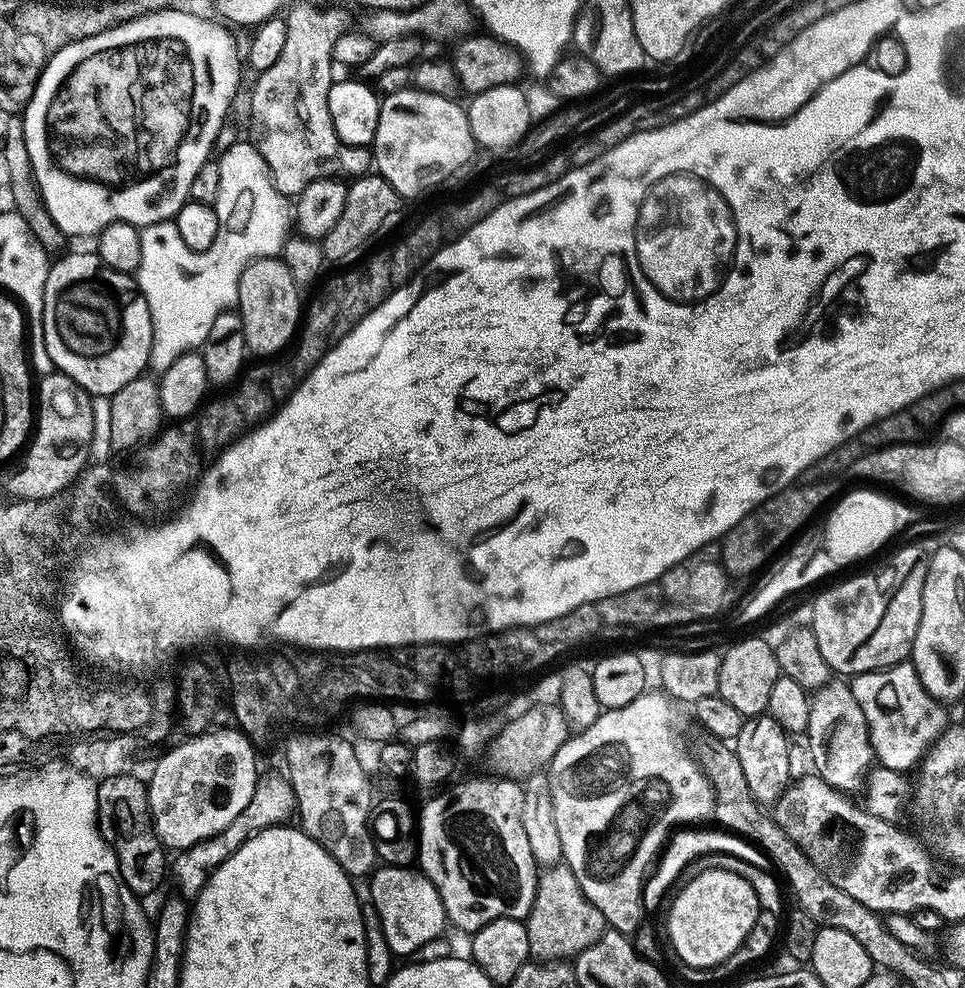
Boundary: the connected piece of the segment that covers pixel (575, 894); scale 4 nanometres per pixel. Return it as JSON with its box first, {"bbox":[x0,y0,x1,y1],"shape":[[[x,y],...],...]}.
{"bbox":[528,862,606,962],"shape":[[[561,862],[552,868],[543,869],[536,881],[536,897],[528,919],[530,953],[540,962],[568,962],[586,950],[606,930],[606,925],[598,906],[594,906],[584,896],[578,878]]]}

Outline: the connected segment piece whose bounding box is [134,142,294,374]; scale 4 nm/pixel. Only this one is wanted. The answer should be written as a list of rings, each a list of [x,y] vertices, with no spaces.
[[[255,143],[231,144],[218,156],[222,178],[218,181],[218,198],[214,205],[218,214],[218,234],[206,250],[190,250],[178,234],[178,226],[172,220],[163,220],[157,224],[146,224],[140,228],[142,242],[142,262],[134,273],[134,279],[140,293],[150,306],[152,319],[152,358],[150,368],[153,373],[165,372],[182,354],[199,349],[208,339],[210,330],[217,318],[237,307],[238,282],[242,270],[250,262],[279,257],[284,251],[284,242],[289,239],[294,228],[294,204],[274,186],[270,170],[262,158]]]

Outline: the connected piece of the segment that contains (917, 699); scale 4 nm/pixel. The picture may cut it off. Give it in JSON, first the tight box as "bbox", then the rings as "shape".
{"bbox":[850,662,949,774],"shape":[[[910,662],[895,664],[893,668],[879,668],[876,672],[864,672],[860,676],[851,677],[850,683],[854,698],[858,698],[858,706],[862,706],[862,714],[866,714],[868,737],[875,759],[883,767],[901,774],[907,773],[907,768],[915,769],[924,759],[924,753],[949,723],[948,716],[944,713],[945,705],[934,699],[922,686],[916,668]]]}

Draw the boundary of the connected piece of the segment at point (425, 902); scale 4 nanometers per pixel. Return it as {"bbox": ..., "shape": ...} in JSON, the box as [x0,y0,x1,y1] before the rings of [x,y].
{"bbox":[370,866,446,957],"shape":[[[380,866],[371,873],[370,902],[378,910],[386,942],[393,957],[411,957],[426,942],[437,939],[446,928],[442,898],[423,872],[412,866]]]}

